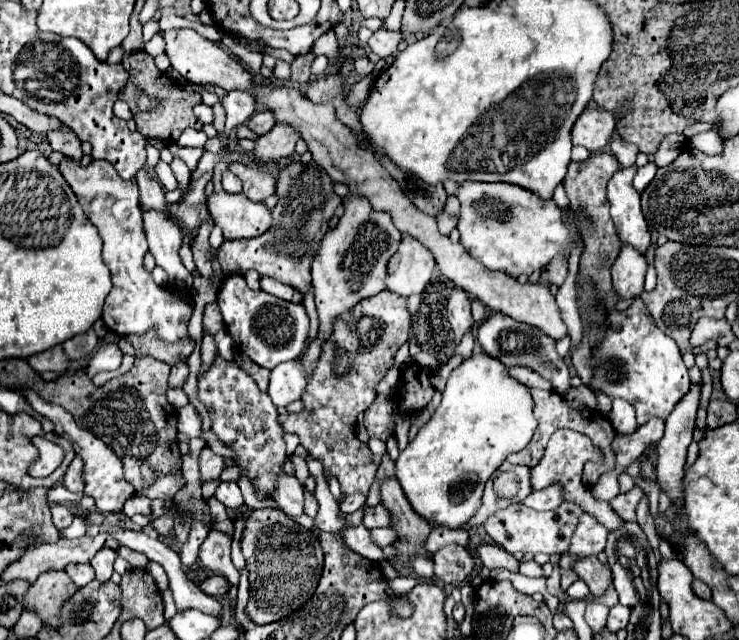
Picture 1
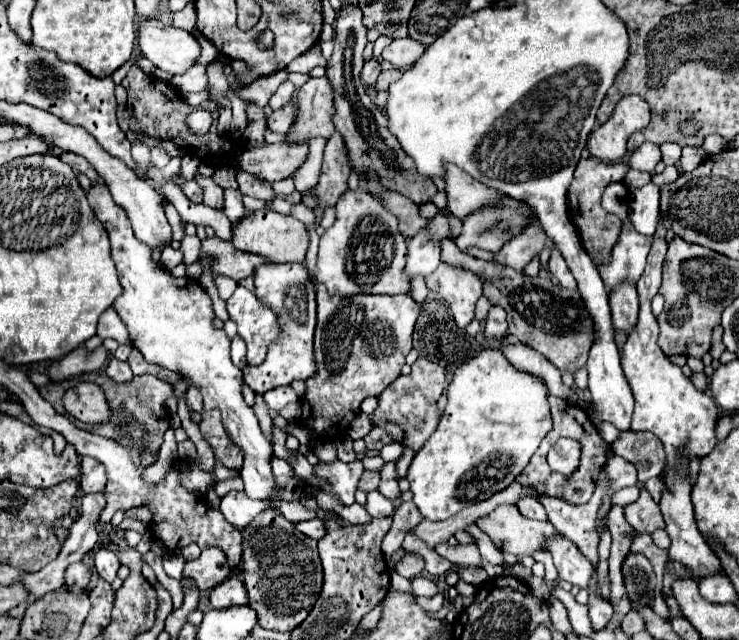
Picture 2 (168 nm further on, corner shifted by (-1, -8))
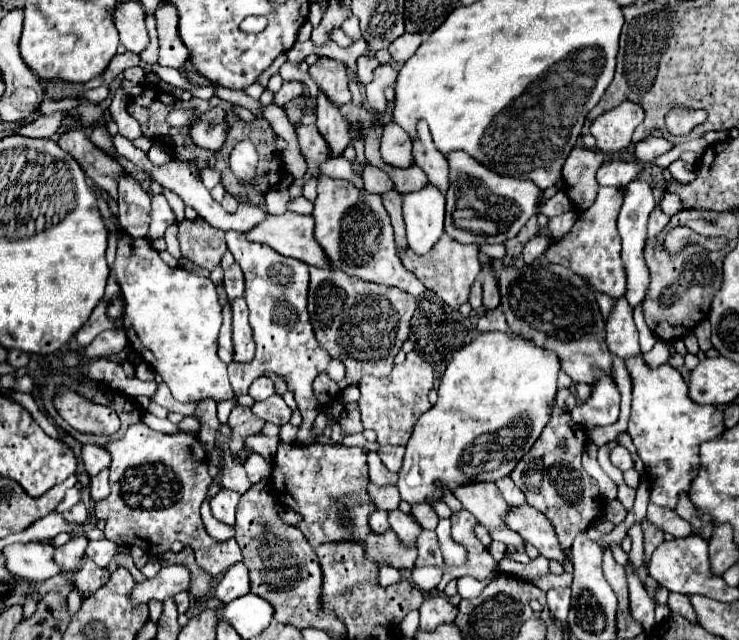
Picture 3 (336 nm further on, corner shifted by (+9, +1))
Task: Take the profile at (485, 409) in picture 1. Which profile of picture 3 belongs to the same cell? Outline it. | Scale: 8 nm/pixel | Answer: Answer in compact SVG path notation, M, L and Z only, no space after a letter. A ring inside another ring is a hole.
M480 333L472 343L454 353L454 359L446 367L440 381L436 405L418 419L414 433L406 445L404 465L398 473L398 489L402 501L416 505L442 499L442 491L436 487L436 481L442 481L446 489L454 489L462 483L498 481L500 477L510 475L516 463L540 437L552 415L558 391L558 371L560 359L556 353L546 351L532 339L516 333Z

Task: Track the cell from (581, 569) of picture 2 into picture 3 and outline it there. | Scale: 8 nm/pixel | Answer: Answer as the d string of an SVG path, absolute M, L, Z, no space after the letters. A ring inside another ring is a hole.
M508 505L508 515L504 517L504 523L508 529L516 531L526 543L534 545L540 551L540 555L564 563L566 553L560 549L560 543L556 541L556 531L540 511L532 509L530 505Z

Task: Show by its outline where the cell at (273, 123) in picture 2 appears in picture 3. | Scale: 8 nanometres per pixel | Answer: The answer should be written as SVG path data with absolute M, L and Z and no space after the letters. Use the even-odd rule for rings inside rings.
M284 81L284 85L280 87L280 91L274 97L274 105L284 107L288 101L292 101L294 97L304 93L304 85L300 81Z

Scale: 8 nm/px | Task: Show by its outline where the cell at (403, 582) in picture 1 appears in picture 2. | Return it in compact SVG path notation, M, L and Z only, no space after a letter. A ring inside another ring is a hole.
M416 576L412 580L412 594L414 596L434 596L438 592L438 586L426 578L426 576Z

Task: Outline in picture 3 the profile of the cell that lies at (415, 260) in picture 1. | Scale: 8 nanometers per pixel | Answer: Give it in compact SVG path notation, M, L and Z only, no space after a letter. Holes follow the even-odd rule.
M424 185L420 191L406 193L402 199L408 245L424 255L444 233L444 195L436 185Z

